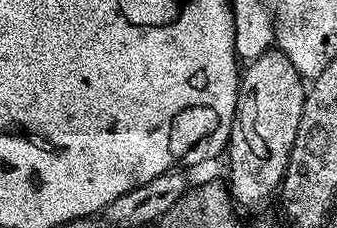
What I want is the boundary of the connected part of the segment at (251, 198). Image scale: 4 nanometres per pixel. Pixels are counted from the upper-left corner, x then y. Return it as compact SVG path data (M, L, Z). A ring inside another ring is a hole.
M269 50L261 53L249 65L242 68L239 77L239 96L237 109L231 126L231 136L227 142L225 160L227 171L231 174L229 190L234 206L240 212L259 211L267 203L267 198L280 190L289 165L289 153L293 153L293 140L297 137L297 125L301 125L301 109L305 105L307 87L302 75L293 69L293 61L285 53Z

